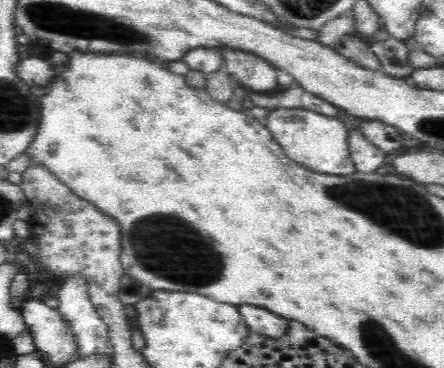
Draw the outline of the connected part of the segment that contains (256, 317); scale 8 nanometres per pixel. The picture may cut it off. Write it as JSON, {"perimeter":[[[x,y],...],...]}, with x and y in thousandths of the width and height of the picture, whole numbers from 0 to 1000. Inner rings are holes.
{"perimeter":[[[565,826],[536,832],[536,842],[563,899],[574,908],[595,910],[599,918],[633,921],[649,899],[651,867],[617,853],[610,842]]]}

